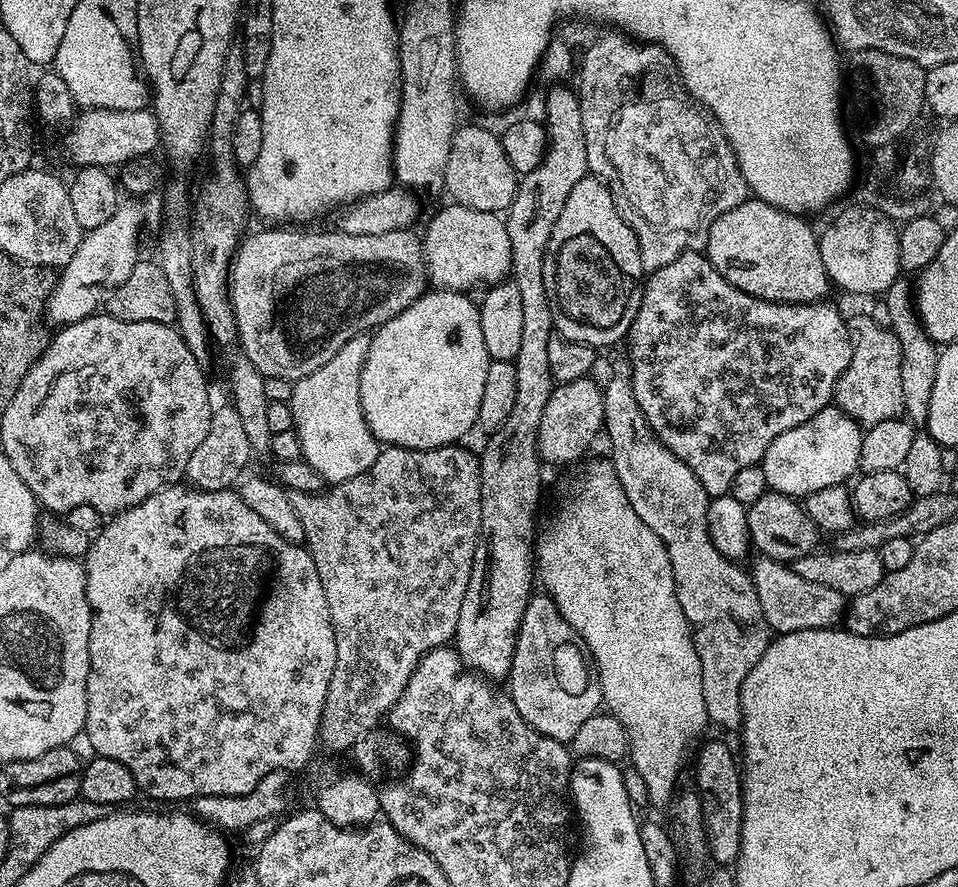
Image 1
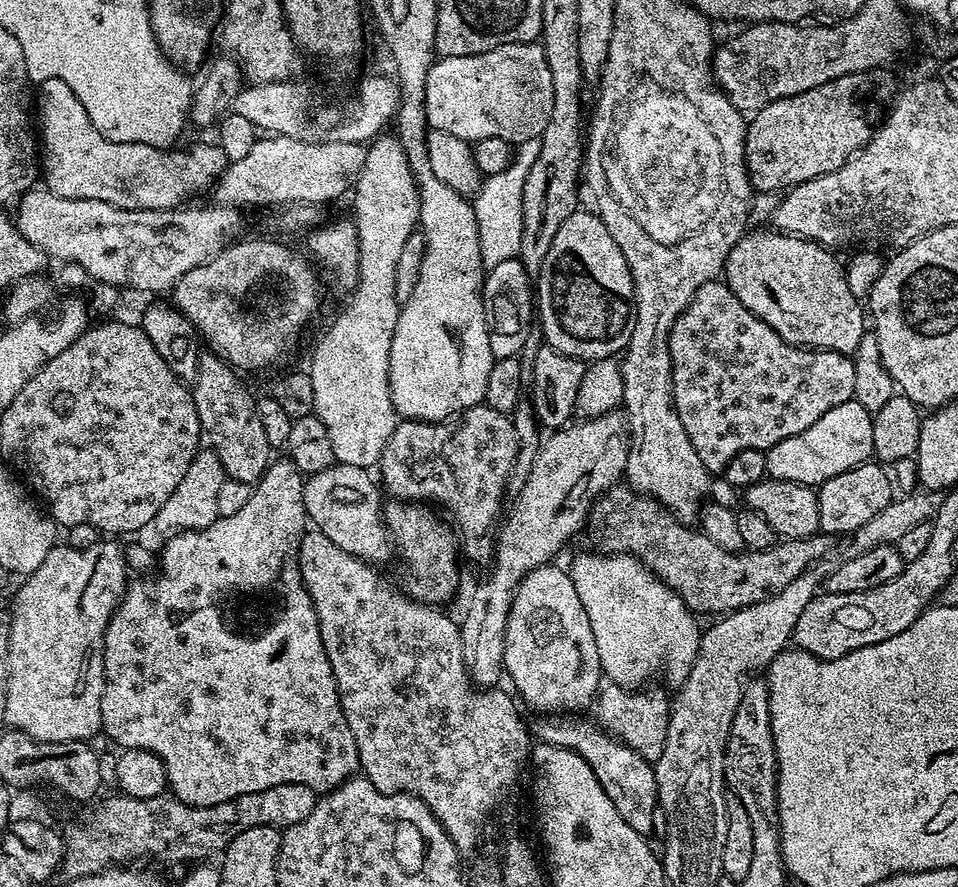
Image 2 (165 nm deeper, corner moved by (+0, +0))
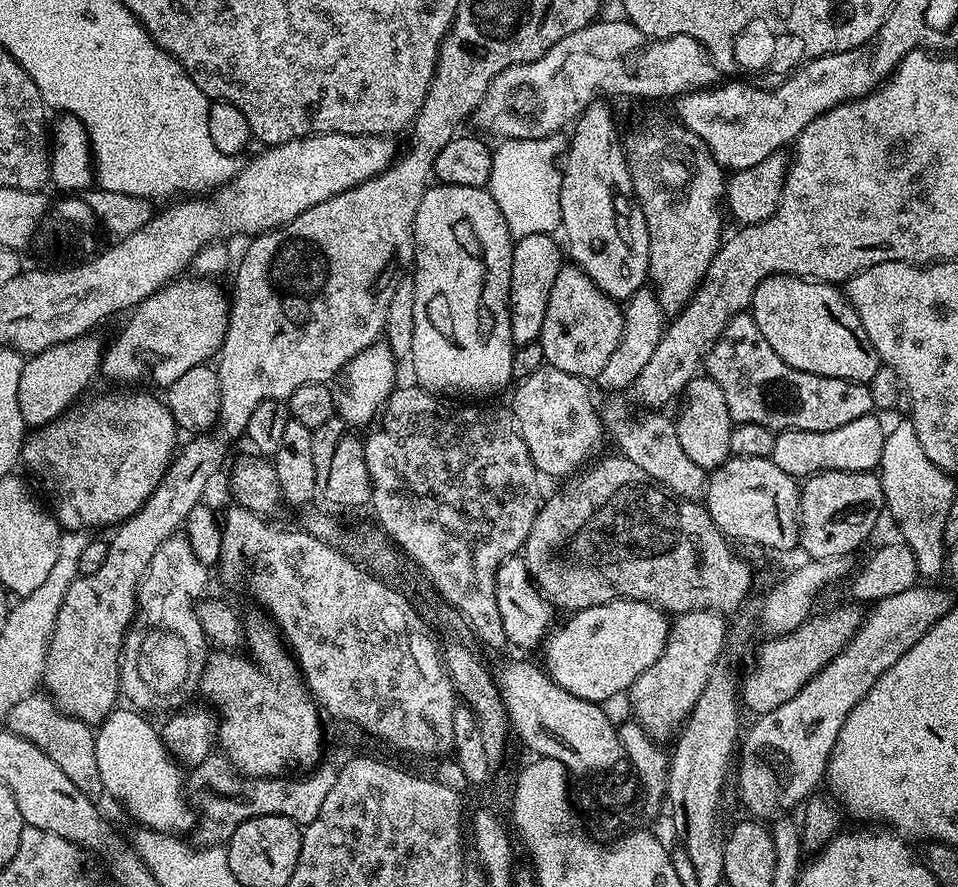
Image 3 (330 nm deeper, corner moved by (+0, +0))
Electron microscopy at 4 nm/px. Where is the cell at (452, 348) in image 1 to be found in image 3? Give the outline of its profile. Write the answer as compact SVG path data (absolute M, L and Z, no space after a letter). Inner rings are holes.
M433 183L424 189L422 194L422 202L418 202L418 214L414 218L414 246L416 247L416 255L414 257L414 269L411 273L412 281L416 289L414 290L414 336L412 338L412 354L410 357L410 365L412 364L412 372L416 375L415 383L419 387L428 389L433 394L452 394L448 392L469 392L469 397L484 398L487 392L496 392L499 388L504 388L507 384L513 383L512 379L512 353L514 345L512 335L510 334L510 314L508 313L508 291L510 290L510 266L512 265L512 245L514 237L510 234L510 230L506 226L506 218L502 218L502 210L498 210L498 202L494 202L494 198L489 194L487 188L475 188L474 186L450 186L449 184Z

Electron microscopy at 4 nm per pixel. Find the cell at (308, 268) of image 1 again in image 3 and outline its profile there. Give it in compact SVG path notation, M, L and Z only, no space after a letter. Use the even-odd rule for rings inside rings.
M184 279L165 284L131 309L132 317L125 322L116 341L103 349L103 378L113 380L116 386L140 386L148 376L148 368L152 368L153 382L167 386L182 378L186 370L208 364L219 353L228 329L229 297L211 279Z

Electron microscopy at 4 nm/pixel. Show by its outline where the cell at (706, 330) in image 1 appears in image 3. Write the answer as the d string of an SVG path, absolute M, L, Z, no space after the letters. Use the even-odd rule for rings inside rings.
M751 314L733 316L729 320L704 357L702 368L707 377L722 388L733 425L757 424L775 433L786 430L821 432L838 430L838 426L846 426L846 422L855 422L874 412L867 384L810 374L782 362L782 358L774 354L774 346L762 338L762 330L758 330Z

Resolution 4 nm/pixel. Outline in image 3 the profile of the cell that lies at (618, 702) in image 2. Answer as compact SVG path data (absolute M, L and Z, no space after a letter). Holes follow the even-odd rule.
M712 608L706 610L694 610L693 612L681 612L671 621L668 630L668 641L662 650L662 654L645 670L626 693L626 699L632 703L632 712L635 723L641 724L646 734L654 741L671 741L680 727L685 727L690 713L694 710L694 702L698 702L698 694L706 690L706 682L719 662L720 657L725 655L724 639L730 636L730 624L725 613L715 612Z

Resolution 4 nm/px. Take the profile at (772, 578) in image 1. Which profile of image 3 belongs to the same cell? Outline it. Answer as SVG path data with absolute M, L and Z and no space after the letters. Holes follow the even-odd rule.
M648 410L641 420L616 420L612 424L612 436L616 439L619 455L630 458L634 466L646 470L650 478L654 478L662 487L667 488L673 496L682 500L699 501L706 487L706 471L698 466L689 455L682 450L678 442L675 423L664 417L660 410Z

